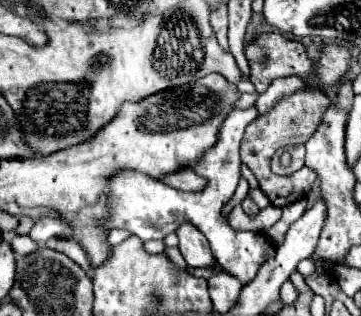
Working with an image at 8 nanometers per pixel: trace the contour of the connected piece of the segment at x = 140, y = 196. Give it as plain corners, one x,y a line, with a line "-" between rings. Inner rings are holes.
256,105
248,109
234,109
228,119
222,125
222,131
218,133
218,143
204,153
204,159
196,165
196,173
208,179
208,187
204,191
192,193
192,191
178,191
172,189
166,183
160,183
152,177
146,177
138,171
120,171
110,179
110,205
108,205
108,221
104,225
108,229
128,229
130,233
138,235
142,241
150,239
164,239
170,233
176,233
176,229
186,221
196,225
200,229
212,249
212,255
222,271
236,277
242,285
248,285
254,277
258,267
274,257
276,247
268,241
268,237
262,231
238,231
228,223
228,215
222,213
224,205
232,199
236,191
236,183
240,179
240,141
244,135
244,129
258,117

